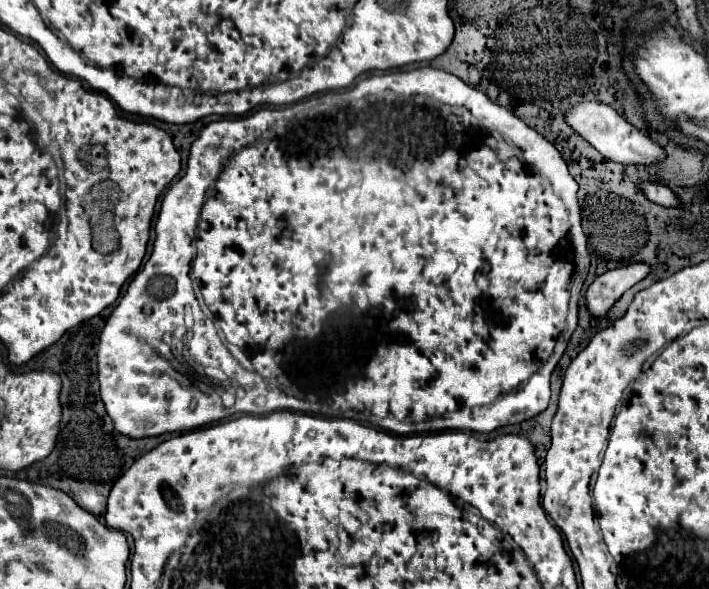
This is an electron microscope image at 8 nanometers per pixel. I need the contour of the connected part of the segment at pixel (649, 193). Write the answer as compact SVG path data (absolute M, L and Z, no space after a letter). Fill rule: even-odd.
M638 182L638 188L644 192L644 196L656 204L662 206L676 206L676 196L672 194L672 190L664 184L656 184L656 182Z

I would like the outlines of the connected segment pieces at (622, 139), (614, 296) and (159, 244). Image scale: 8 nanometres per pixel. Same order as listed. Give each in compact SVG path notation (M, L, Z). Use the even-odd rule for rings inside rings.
M584 102L572 108L566 116L568 124L584 136L604 158L620 162L620 164L642 164L650 166L654 162L662 162L666 158L666 152L662 146L658 146L654 140L650 140L646 134L642 134L638 128L628 124L616 110L612 110L606 104L596 104L596 102Z
M628 264L624 268L616 268L598 276L586 290L588 314L592 318L604 318L608 310L620 300L620 296L636 282L646 278L648 272L648 264Z
M418 68L406 72L404 82L406 84L402 84L402 78L394 78L392 74L370 76L358 82L358 86L354 86L348 92L328 92L284 108L260 108L250 116L220 120L202 128L200 136L194 140L190 148L186 174L178 182L174 182L164 196L162 210L156 220L154 252L150 260L144 264L144 268L130 282L126 296L114 308L100 334L100 346L98 346L100 396L120 434L132 438L160 436L166 432L200 428L204 424L230 418L234 414L270 414L276 410L352 418L356 422L366 420L394 434L416 434L416 432L438 432L438 430L464 430L464 432L490 434L502 426L520 424L540 414L548 406L550 374L552 366L556 364L546 364L546 362L550 360L552 352L566 350L568 338L576 328L580 288L584 284L590 264L577 198L579 186L570 176L568 166L562 160L560 152L554 146L548 146L550 144L548 140L544 144L544 138L530 126L526 126L518 116L514 116L514 112L494 104L484 92L468 86L454 74L436 68ZM574 274L576 282L572 286L572 298L570 298L570 284ZM208 320L214 322L216 334L226 348L212 348L212 368L216 368L216 376L220 376L220 380L204 380L204 384L200 384L198 390L196 384L192 384L192 376L176 376L176 370L168 362L168 356L172 356L172 348L170 354L164 352L164 348L168 348L168 342L172 340L174 344L178 342L178 346L174 348L182 350L180 344L182 338L186 340L188 336L186 330L196 328L196 324L204 328ZM340 324L342 324L342 342L338 342ZM332 330L334 330L334 340L332 338L314 340L320 334ZM282 378L286 380L286 392L292 394L286 394L282 388L284 382ZM306 380L310 380L310 398L294 396L294 394L304 394ZM220 392L236 396L236 400L232 400L232 404L234 402L236 404L230 408L220 404Z

